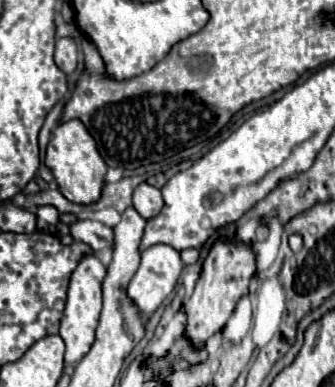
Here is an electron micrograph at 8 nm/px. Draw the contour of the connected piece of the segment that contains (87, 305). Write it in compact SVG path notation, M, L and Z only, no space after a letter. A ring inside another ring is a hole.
M85 254L73 276L71 276L71 284L69 284L69 298L67 298L67 306L61 318L61 338L67 346L65 352L65 364L75 366L91 348L93 340L95 340L95 328L99 322L99 312L101 312L101 282L107 274L107 268L103 266L103 262L95 256L95 254Z

